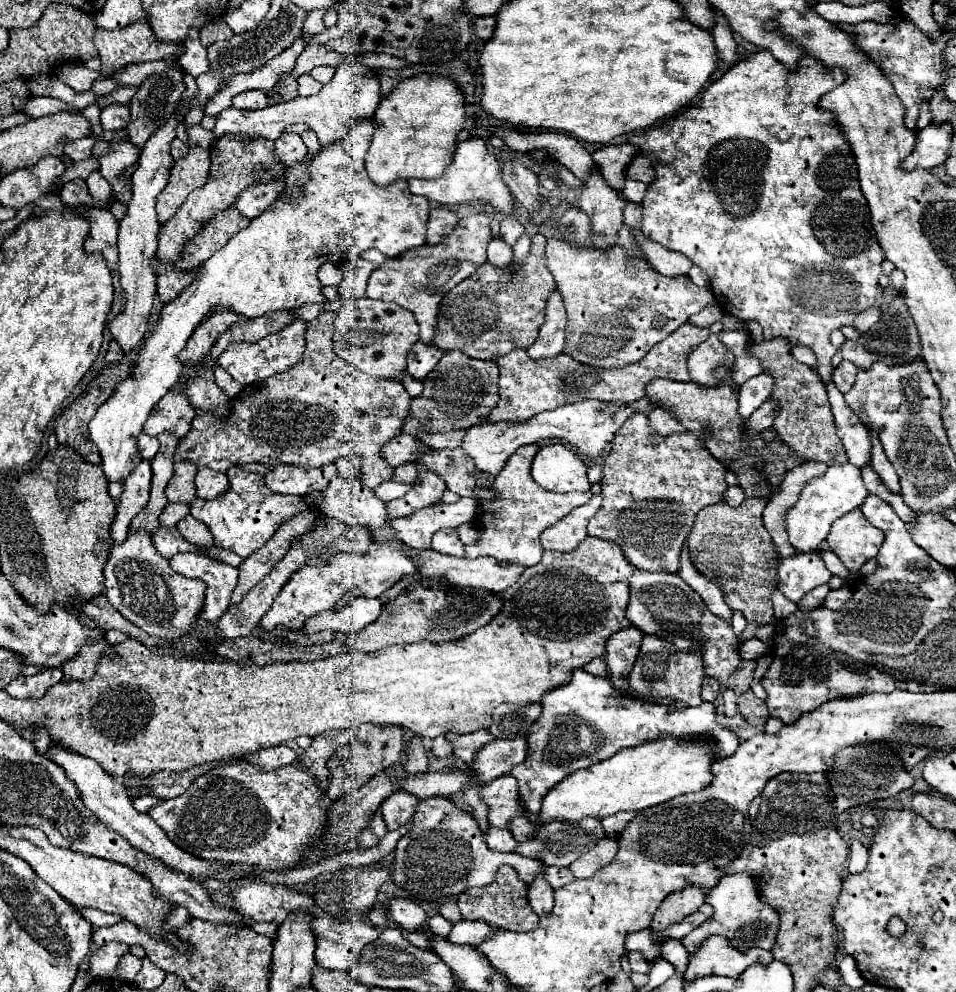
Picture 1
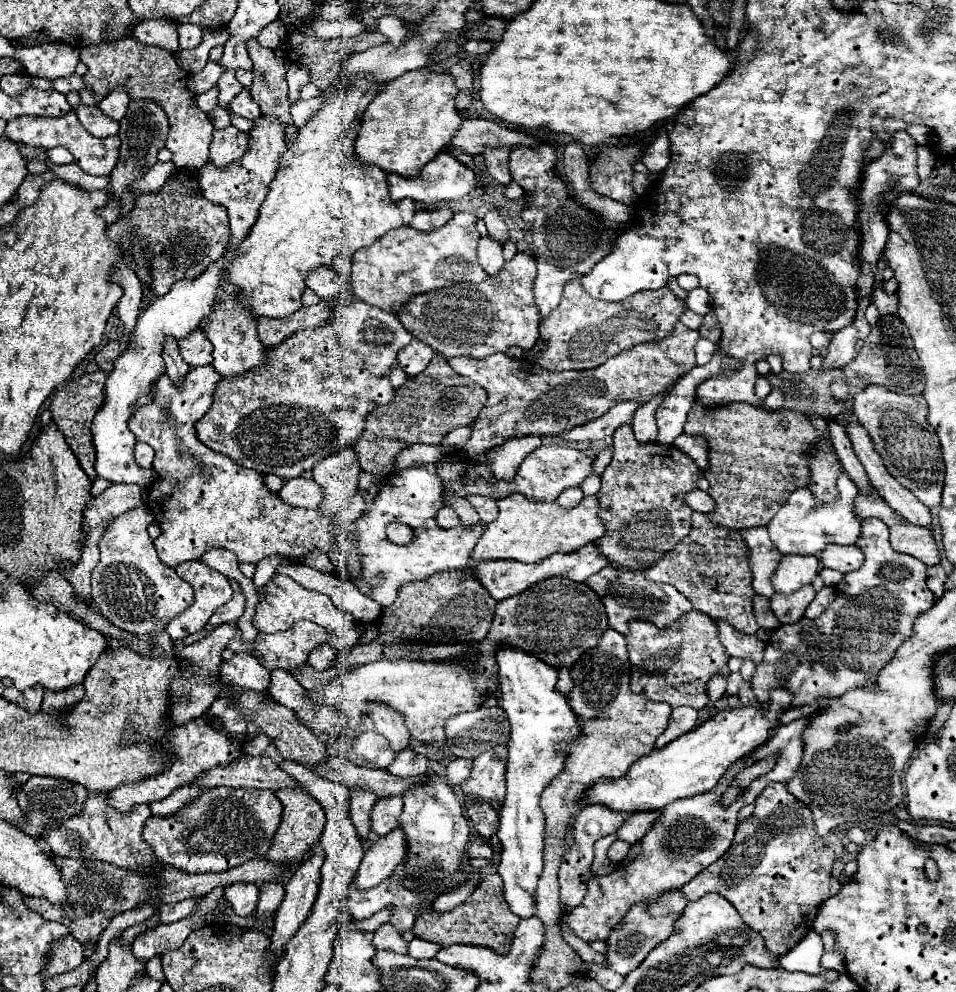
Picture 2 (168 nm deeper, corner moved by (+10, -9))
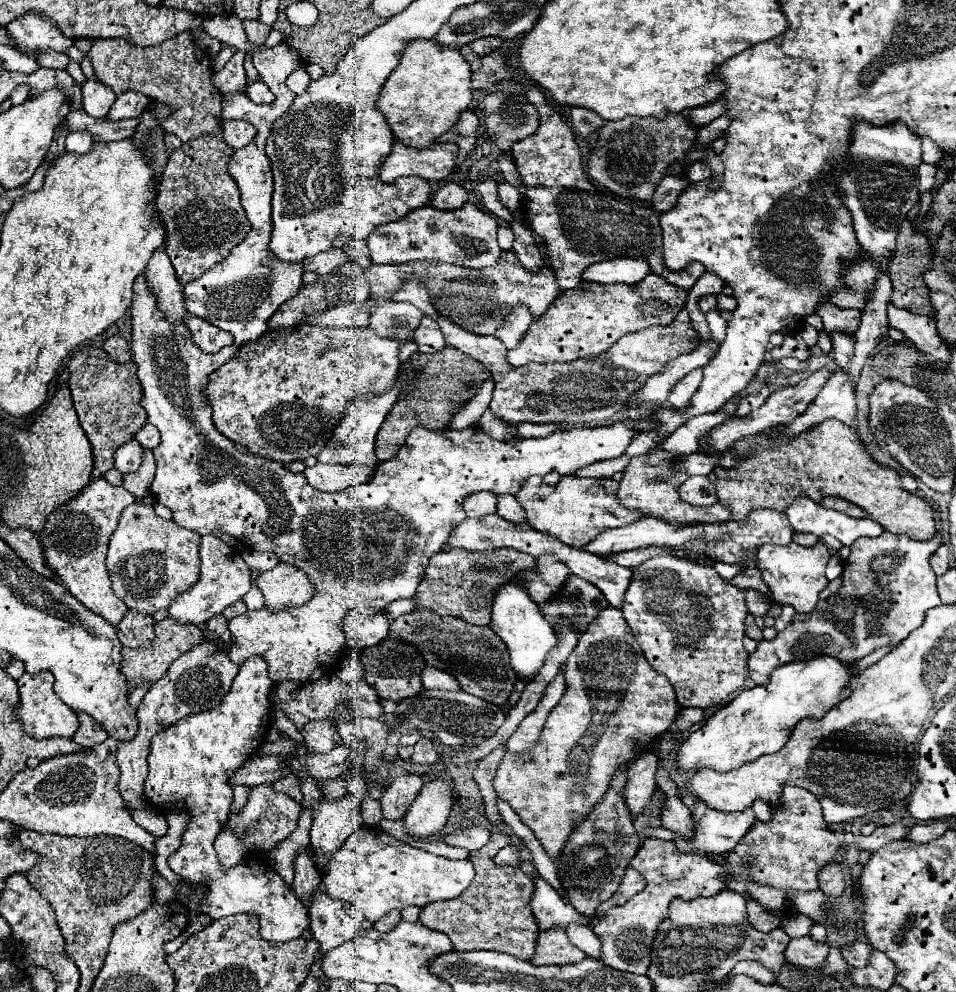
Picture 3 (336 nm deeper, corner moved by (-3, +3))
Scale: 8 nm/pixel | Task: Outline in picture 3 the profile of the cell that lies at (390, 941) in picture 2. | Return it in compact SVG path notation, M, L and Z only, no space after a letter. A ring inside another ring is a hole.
M391 910L385 916L381 916L381 920L373 924L373 928L379 930L379 932L389 932L399 920L401 920L401 912L399 910Z

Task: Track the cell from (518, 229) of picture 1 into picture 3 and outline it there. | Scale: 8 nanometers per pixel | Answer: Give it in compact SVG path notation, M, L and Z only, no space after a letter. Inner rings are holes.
M509 182L499 184L499 198L501 198L501 202L503 202L511 212L515 212L515 210L519 208L521 194L519 194L519 190L517 190L515 186L511 186Z

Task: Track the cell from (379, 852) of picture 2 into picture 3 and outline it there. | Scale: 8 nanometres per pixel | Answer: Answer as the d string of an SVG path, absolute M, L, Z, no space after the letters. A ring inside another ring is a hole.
M429 780L411 804L403 822L413 838L429 838L441 832L455 800L455 788L447 780Z

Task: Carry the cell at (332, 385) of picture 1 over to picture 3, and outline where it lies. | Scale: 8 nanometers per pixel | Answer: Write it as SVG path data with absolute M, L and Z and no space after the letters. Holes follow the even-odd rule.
M293 326L293 328L285 328L285 330L267 330L255 342L247 342L247 344L239 346L235 356L227 364L223 364L223 368L215 370L209 376L205 392L207 392L207 402L211 404L211 410L213 410L213 424L231 442L235 442L235 444L239 444L239 446L247 448L249 452L259 454L263 458L277 460L281 464L289 464L293 460L307 460L309 456L317 456L323 450L325 440L329 440L335 424L339 424L339 416L343 414L343 408L347 406L347 400L351 400L355 396L371 398L371 396L377 396L379 392L391 388L391 384L395 382L395 376L399 372L399 364L401 364L397 354L399 354L399 340L381 338L371 328L307 328L307 326Z

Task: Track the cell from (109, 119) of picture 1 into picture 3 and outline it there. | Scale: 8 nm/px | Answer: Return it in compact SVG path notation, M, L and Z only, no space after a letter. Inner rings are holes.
M87 80L83 86L83 110L93 118L103 118L111 110L117 96L99 80Z

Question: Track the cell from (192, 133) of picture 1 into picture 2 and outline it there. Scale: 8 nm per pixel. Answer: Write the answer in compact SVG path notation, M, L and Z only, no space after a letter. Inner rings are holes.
M134 38L100 42L94 46L86 46L80 50L80 60L88 66L84 74L84 84L94 92L94 98L100 102L110 90L116 86L124 86L128 90L131 100L149 99L156 100L166 110L170 132L166 138L166 148L174 154L172 162L180 168L198 170L208 162L208 144L212 140L212 124L204 112L198 110L194 96L190 96L186 88L188 74L176 62L174 52L168 52L160 46L148 46L136 42Z

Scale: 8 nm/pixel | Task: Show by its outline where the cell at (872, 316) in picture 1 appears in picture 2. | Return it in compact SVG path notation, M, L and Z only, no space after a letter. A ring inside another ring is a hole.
M854 324L838 330L832 336L828 354L824 356L824 370L842 368L842 364L848 364L856 356L858 340L860 340L860 336L858 336L858 328Z

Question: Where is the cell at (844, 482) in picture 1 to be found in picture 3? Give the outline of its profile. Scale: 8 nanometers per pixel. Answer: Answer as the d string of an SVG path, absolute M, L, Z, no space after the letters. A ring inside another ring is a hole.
M807 496L795 498L795 502L787 508L785 514L795 532L811 532L815 536L831 534L843 546L851 546L861 536L875 538L883 534L883 526L875 520L855 520L851 516L843 516L841 512L827 510L821 504L815 504Z

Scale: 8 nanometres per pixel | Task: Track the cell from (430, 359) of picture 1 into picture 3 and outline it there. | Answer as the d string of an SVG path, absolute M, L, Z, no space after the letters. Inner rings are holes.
M429 316L421 318L419 328L413 334L413 340L415 340L419 352L429 352L429 354L439 352L439 350L443 350L447 346L445 338L443 338L443 332L435 324L435 320L431 320Z

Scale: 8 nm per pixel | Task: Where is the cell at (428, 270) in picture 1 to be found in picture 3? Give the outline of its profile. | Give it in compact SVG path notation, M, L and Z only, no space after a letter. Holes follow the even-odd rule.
M465 202L457 210L437 210L423 206L411 210L397 222L383 224L369 234L367 246L373 264L403 264L407 260L447 260L467 268L485 268L499 260L501 248L497 244L497 220L479 210L473 202Z

